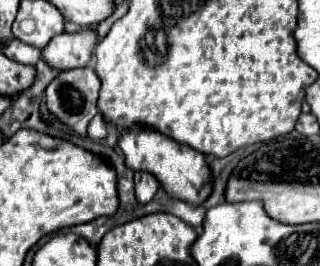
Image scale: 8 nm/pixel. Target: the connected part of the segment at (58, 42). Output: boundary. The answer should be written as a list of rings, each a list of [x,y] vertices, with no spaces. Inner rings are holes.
[[[81,30],[75,34],[63,32],[41,50],[41,60],[45,60],[55,70],[81,68],[87,66],[95,42],[95,30]]]

